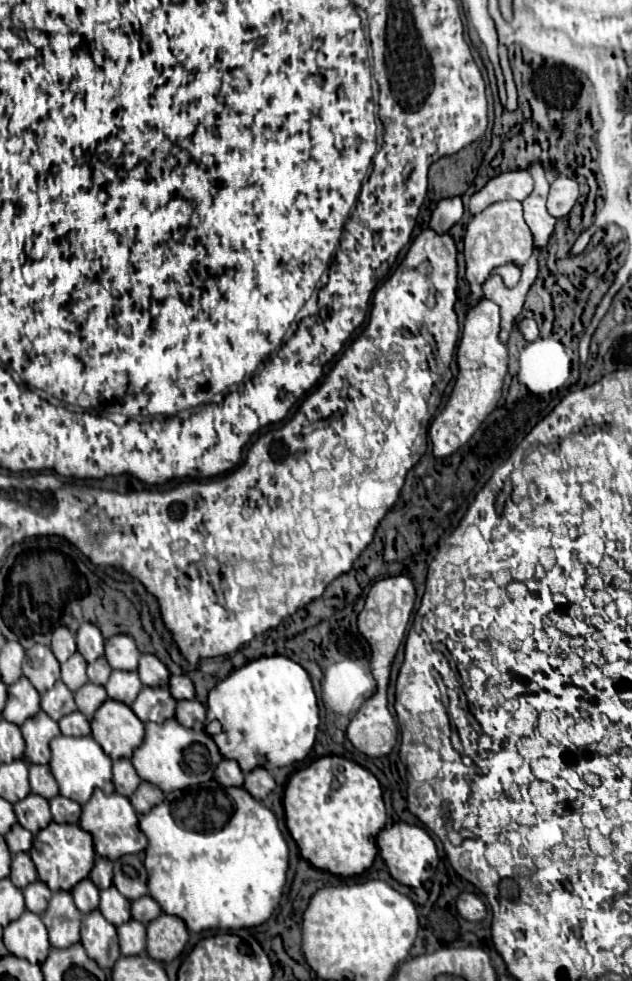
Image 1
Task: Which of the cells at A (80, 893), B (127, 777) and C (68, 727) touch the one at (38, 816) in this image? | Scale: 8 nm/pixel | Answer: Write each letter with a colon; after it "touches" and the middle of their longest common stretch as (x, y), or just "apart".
A: apart
B: apart
C: apart

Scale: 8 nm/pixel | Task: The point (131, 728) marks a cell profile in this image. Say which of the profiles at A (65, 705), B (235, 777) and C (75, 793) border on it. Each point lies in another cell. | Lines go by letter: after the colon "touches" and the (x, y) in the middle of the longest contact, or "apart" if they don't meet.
A: apart
B: apart
C: touches (101, 747)

